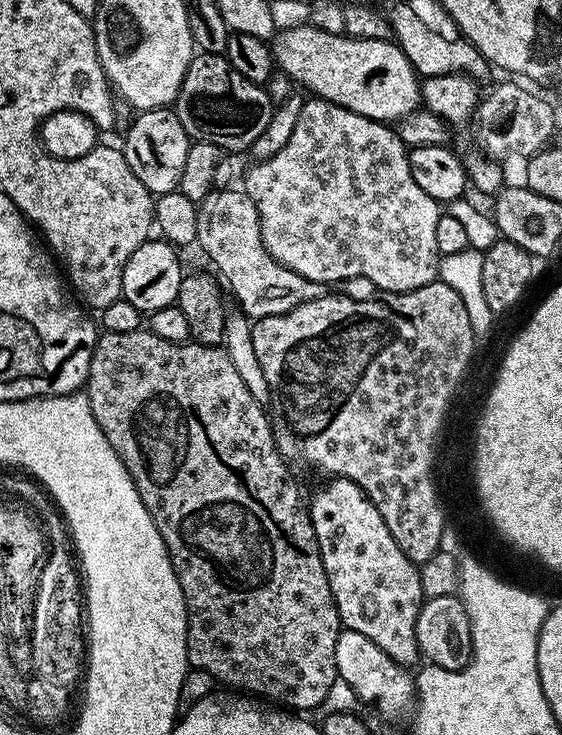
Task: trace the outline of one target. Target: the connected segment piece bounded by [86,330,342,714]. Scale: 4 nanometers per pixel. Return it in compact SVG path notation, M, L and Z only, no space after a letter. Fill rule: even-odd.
M147 330L130 334L104 332L96 338L86 395L102 434L106 434L110 446L126 466L158 534L162 534L168 557L172 559L178 586L182 586L184 605L188 608L189 665L198 671L206 671L213 681L220 683L221 680L224 683L221 685L229 689L275 702L285 709L295 710L300 714L307 713L307 708L319 709L327 697L327 692L338 679L334 650L338 647L338 638L342 631L340 615L330 594L330 582L322 566L322 554L305 497L304 500L300 497L300 488L292 481L288 464L276 449L272 424L264 413L267 412L265 405L259 404L254 394L246 390L246 382L242 382L238 370L234 370L234 362L230 362L227 352L223 347L210 344L171 344L166 342L166 338L158 338L158 334Z

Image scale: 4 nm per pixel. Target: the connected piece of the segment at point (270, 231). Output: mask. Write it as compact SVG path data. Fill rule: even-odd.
M312 98L309 101L309 104L308 101L301 103L298 122L294 126L294 134L290 134L290 142L286 142L286 146L282 146L278 154L256 162L256 165L244 176L242 191L250 198L256 213L260 216L260 233L264 251L269 252L282 266L297 272L302 279L312 280L315 284L325 286L339 285L340 281L346 278L370 278L370 282L374 282L374 286L381 293L395 294L409 292L434 282L438 279L442 257L435 237L442 208L434 198L430 198L430 194L426 194L426 190L422 190L422 186L418 186L418 182L414 182L414 174L410 174L408 161L409 149L387 123L371 120L362 114L354 114L343 108L341 104L331 104L328 100Z

